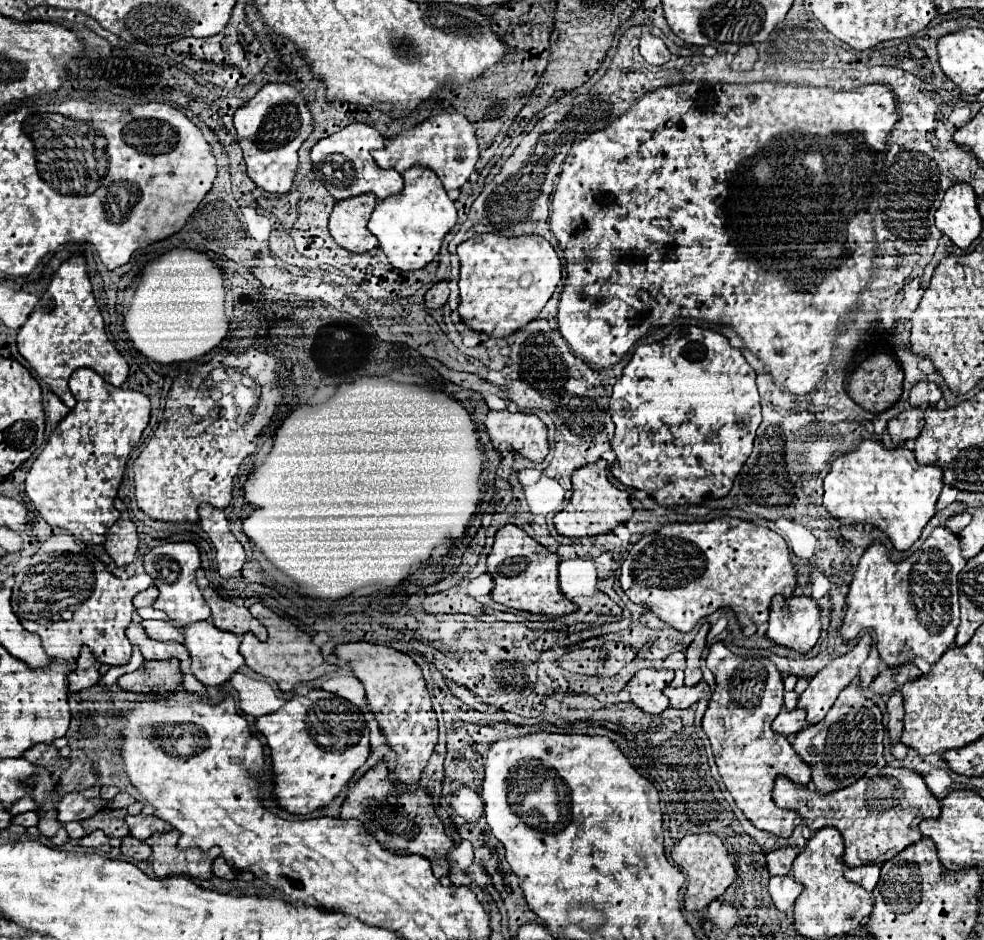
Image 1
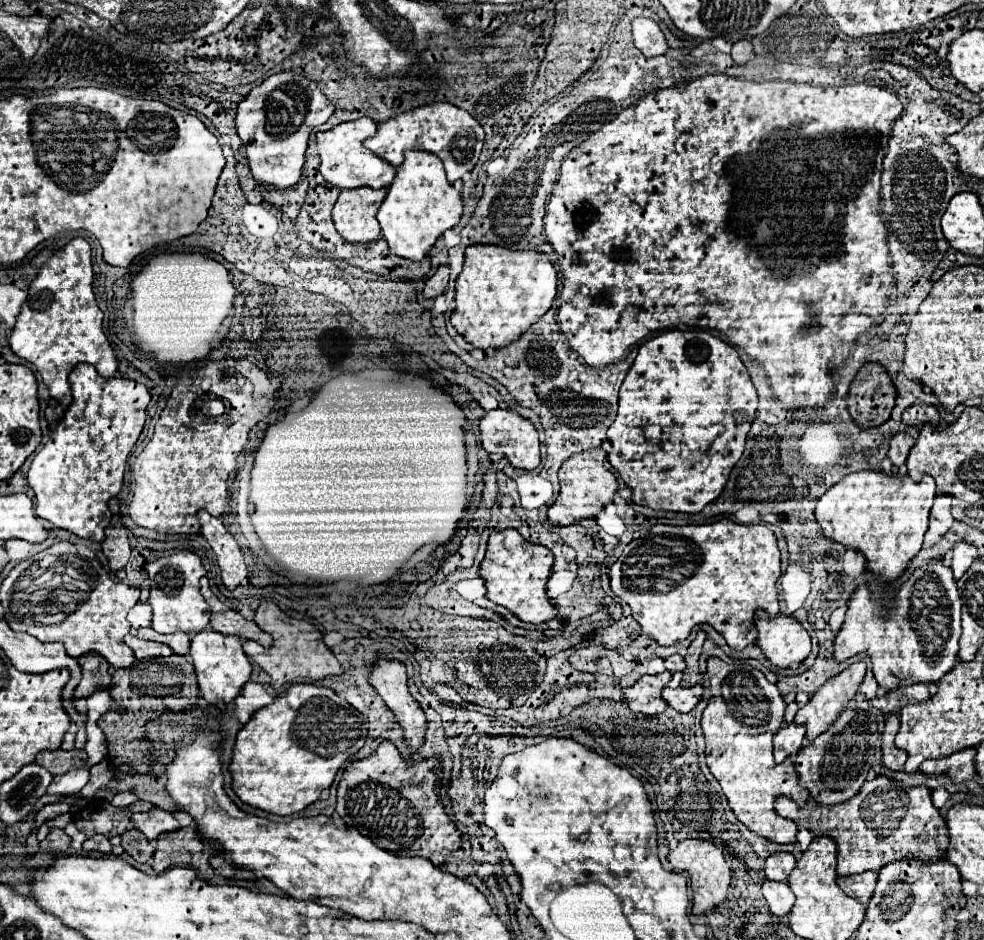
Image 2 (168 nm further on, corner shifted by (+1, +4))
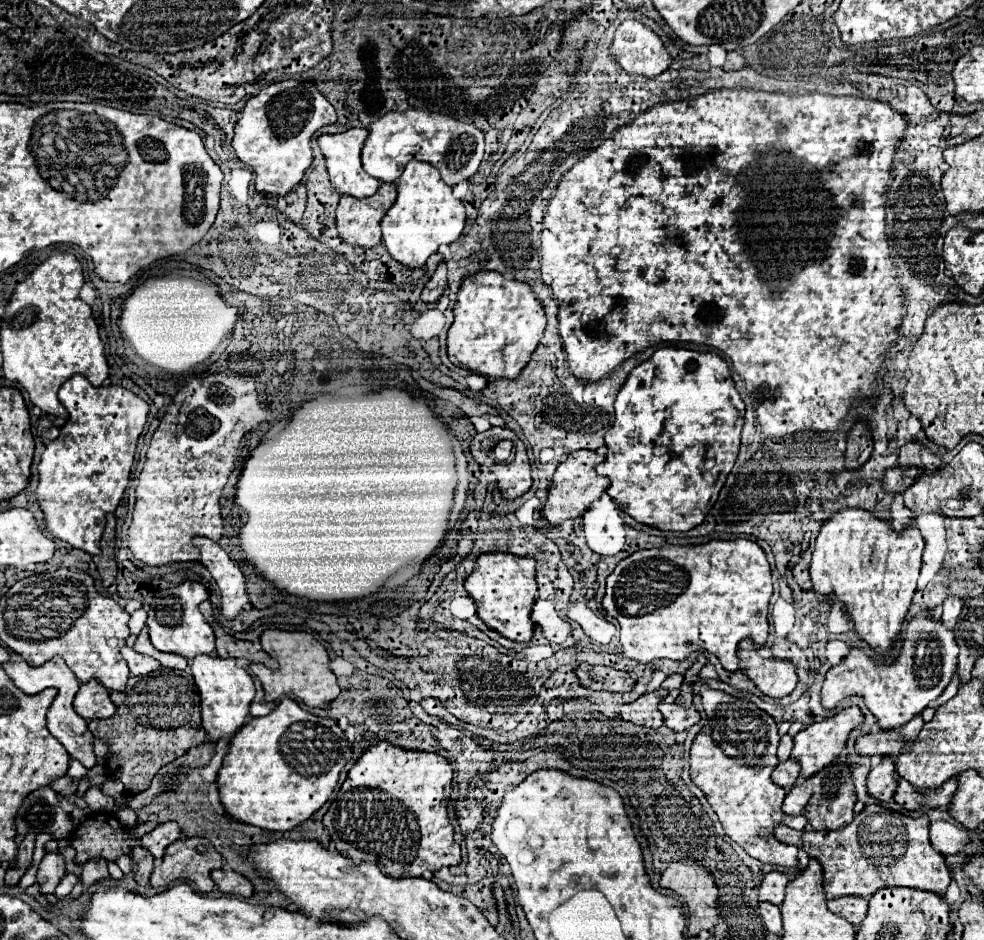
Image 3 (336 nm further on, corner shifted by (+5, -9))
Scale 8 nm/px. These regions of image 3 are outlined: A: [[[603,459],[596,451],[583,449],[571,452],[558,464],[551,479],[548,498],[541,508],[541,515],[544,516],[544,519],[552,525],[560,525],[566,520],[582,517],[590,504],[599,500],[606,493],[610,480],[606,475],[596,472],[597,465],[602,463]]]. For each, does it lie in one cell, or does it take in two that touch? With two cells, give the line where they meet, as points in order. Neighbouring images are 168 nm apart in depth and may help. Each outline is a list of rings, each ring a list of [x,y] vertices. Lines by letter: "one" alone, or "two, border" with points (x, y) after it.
A: one

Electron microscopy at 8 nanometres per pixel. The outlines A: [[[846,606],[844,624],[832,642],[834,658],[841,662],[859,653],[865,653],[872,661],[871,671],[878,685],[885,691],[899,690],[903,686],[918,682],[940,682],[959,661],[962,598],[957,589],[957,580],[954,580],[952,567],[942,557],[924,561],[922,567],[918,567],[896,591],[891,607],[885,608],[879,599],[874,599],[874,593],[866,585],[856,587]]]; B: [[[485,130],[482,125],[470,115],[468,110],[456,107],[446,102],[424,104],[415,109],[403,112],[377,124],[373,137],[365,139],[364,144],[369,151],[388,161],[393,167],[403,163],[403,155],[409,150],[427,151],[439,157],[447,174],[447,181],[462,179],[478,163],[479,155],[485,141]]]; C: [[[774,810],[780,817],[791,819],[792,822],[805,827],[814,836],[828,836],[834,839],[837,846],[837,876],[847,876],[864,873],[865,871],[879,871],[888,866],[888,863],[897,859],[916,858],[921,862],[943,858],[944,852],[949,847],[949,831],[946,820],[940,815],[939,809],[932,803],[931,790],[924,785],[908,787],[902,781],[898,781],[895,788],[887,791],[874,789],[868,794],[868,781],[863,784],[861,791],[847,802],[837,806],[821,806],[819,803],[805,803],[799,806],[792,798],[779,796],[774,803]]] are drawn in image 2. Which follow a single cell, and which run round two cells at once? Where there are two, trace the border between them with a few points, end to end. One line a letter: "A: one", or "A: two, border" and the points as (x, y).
A: one
B: one
C: one

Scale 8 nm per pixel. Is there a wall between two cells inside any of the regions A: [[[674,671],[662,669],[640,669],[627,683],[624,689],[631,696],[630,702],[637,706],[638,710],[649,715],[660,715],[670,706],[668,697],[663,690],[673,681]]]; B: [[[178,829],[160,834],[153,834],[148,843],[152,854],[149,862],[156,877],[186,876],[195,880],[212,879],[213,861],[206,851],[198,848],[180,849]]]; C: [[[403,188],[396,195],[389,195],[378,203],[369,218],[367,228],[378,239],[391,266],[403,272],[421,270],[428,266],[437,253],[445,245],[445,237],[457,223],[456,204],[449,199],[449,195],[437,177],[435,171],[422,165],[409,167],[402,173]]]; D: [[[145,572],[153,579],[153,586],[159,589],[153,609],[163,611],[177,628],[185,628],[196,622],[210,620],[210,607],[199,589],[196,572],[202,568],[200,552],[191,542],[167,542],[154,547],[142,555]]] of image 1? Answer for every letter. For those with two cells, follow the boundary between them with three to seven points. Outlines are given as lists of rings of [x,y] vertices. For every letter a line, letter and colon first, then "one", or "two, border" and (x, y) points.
A: one
B: one
C: one
D: one

